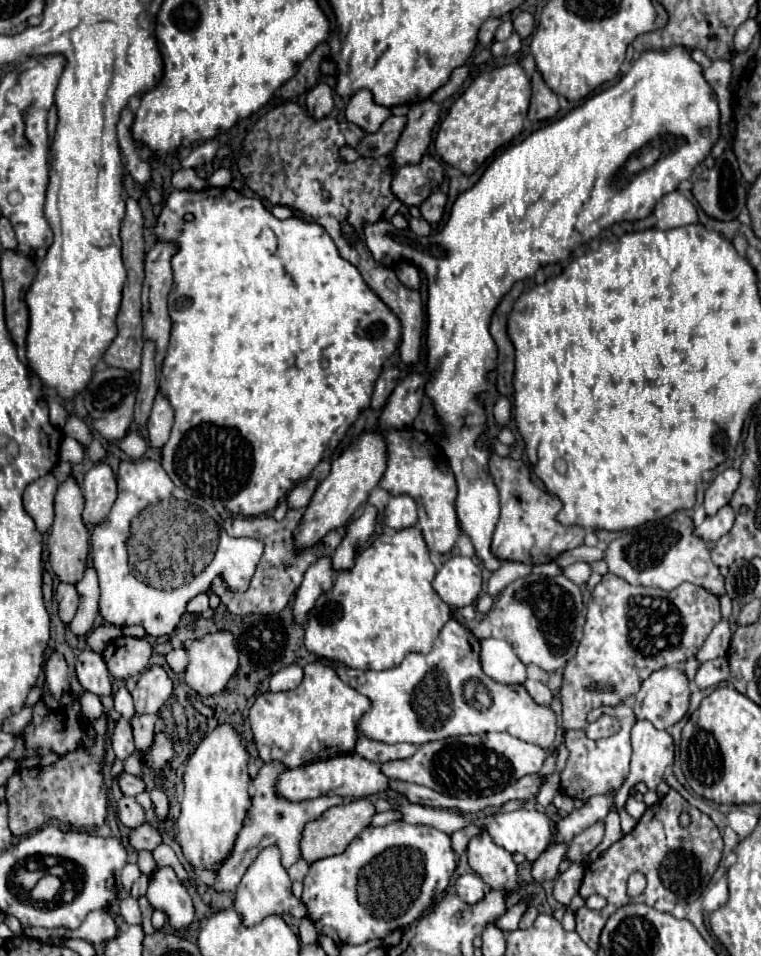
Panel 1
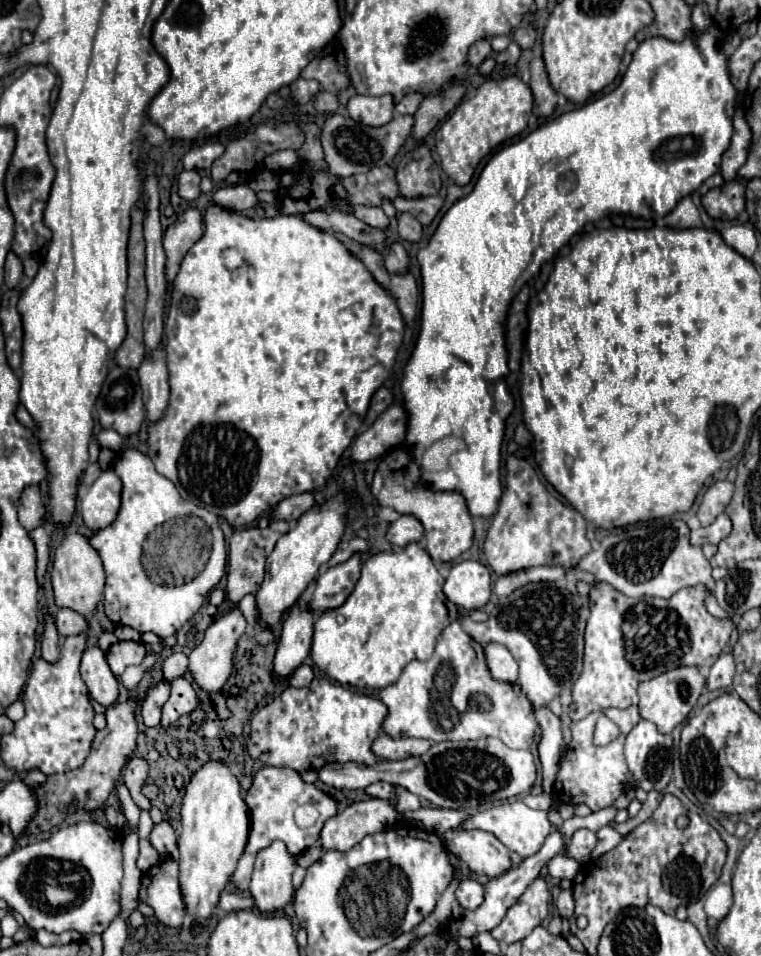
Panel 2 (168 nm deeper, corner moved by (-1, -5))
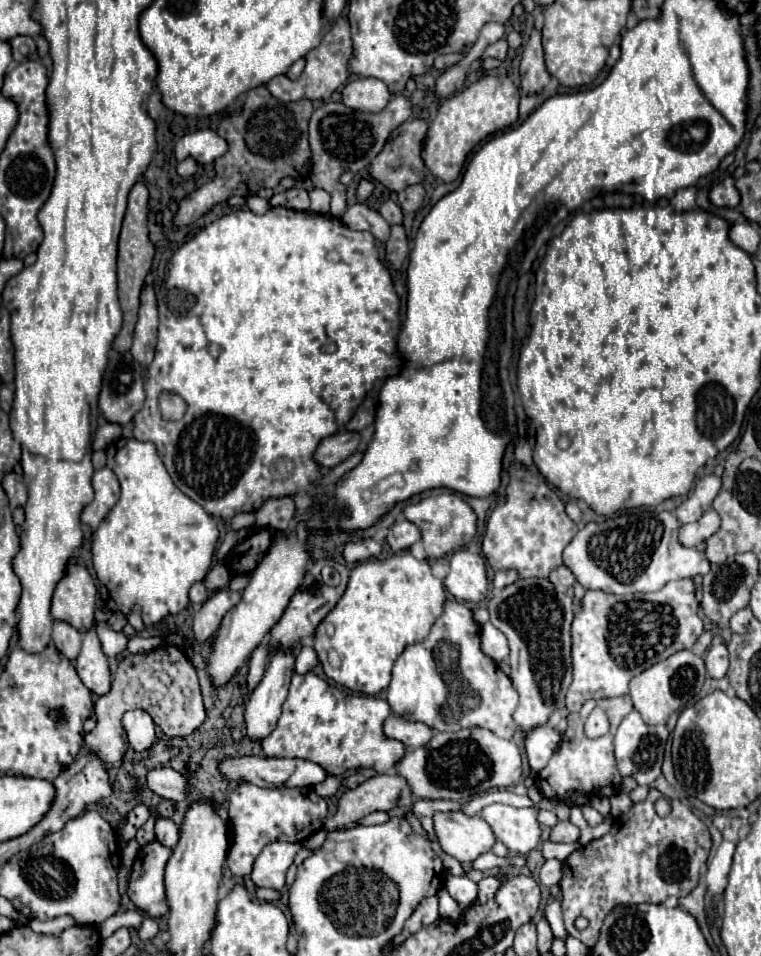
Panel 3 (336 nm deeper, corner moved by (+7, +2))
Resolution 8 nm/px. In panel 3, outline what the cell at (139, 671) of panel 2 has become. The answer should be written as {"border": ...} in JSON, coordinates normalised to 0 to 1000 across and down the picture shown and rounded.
{"border":[[[173,665],[168,667],[168,674],[166,674],[166,680],[171,684],[189,684],[189,682],[197,682],[208,676],[213,676],[216,669],[210,665],[200,665],[200,667],[187,667],[187,665]]]}

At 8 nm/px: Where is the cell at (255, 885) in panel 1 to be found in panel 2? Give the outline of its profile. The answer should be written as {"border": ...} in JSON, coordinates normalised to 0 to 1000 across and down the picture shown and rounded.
{"border":[[[360,880],[339,892],[329,922],[329,936],[342,955],[373,951],[384,942],[386,909],[389,896],[381,894],[368,880]]]}

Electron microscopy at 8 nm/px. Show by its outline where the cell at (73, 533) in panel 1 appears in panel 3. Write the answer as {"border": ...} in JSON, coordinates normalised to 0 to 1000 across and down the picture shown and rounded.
{"border":[[[95,588],[87,603],[76,609],[68,626],[71,649],[95,653],[105,663],[113,663],[124,653],[126,613],[110,592]]]}

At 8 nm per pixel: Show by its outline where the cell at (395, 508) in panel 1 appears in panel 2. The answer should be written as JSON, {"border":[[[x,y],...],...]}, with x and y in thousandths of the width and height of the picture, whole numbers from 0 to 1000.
{"border":[[[526,539],[520,545],[515,545],[510,549],[507,564],[515,570],[534,572],[541,566],[552,566],[555,558],[557,558],[557,551],[555,551],[555,547],[547,541],[541,541],[541,539]]]}

